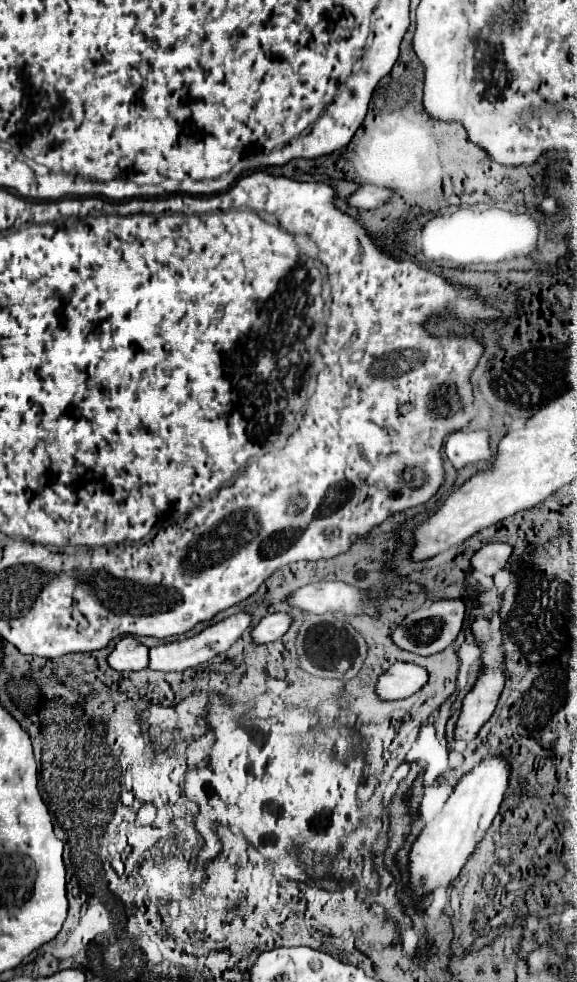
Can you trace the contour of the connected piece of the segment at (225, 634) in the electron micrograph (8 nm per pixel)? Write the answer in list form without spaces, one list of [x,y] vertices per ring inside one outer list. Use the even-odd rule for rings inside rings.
[[[238,612],[238,614],[232,614],[230,618],[226,618],[226,620],[218,622],[218,624],[208,626],[198,636],[150,648],[150,668],[160,670],[160,672],[178,672],[178,670],[196,668],[198,664],[210,662],[218,654],[224,654],[250,628],[250,624],[252,624],[252,614],[250,612]]]

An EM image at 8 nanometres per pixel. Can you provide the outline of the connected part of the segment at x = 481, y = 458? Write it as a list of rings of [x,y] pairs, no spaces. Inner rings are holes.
[[[454,432],[448,436],[444,452],[448,460],[456,468],[466,468],[466,466],[486,466],[492,462],[492,452],[490,452],[490,440],[486,432]]]

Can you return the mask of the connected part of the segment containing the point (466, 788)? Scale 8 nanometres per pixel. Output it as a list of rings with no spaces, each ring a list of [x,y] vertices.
[[[490,754],[488,758],[478,762],[474,770],[462,776],[458,786],[446,800],[444,808],[430,824],[426,824],[426,828],[412,846],[410,888],[416,896],[446,888],[454,878],[458,878],[468,856],[474,852],[474,846],[478,844],[478,840],[482,840],[482,834],[488,830],[500,808],[500,802],[508,788],[510,772],[512,768],[504,754]]]

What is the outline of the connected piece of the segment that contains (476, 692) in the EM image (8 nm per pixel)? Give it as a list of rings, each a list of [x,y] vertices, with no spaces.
[[[482,614],[476,618],[476,622],[472,624],[472,632],[476,636],[476,642],[482,650],[482,664],[484,664],[484,670],[482,670],[482,676],[478,678],[476,686],[468,692],[468,696],[464,698],[464,704],[462,704],[462,712],[460,712],[460,718],[458,718],[458,724],[456,724],[456,740],[464,740],[464,742],[470,742],[478,730],[482,728],[482,724],[492,716],[496,704],[498,704],[498,696],[500,696],[500,690],[504,688],[504,674],[500,672],[498,668],[498,660],[500,660],[500,650],[498,650],[498,644],[490,638],[490,614]]]

